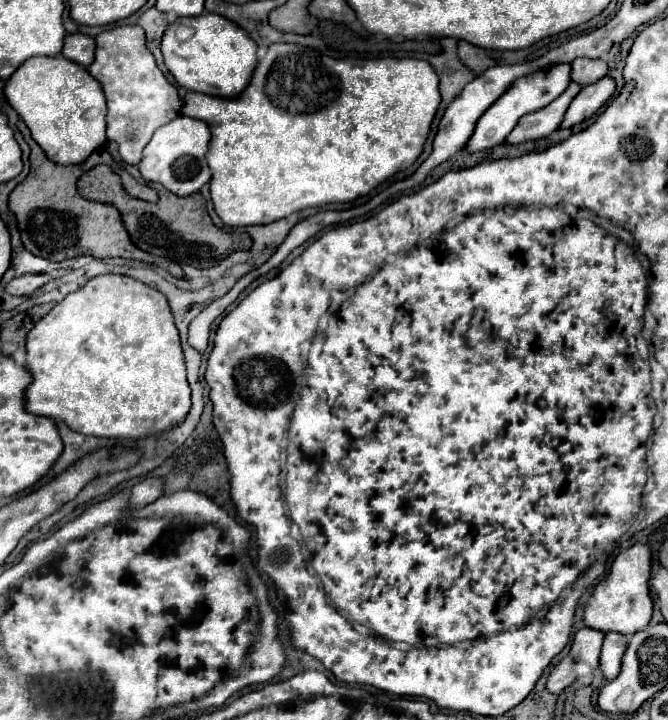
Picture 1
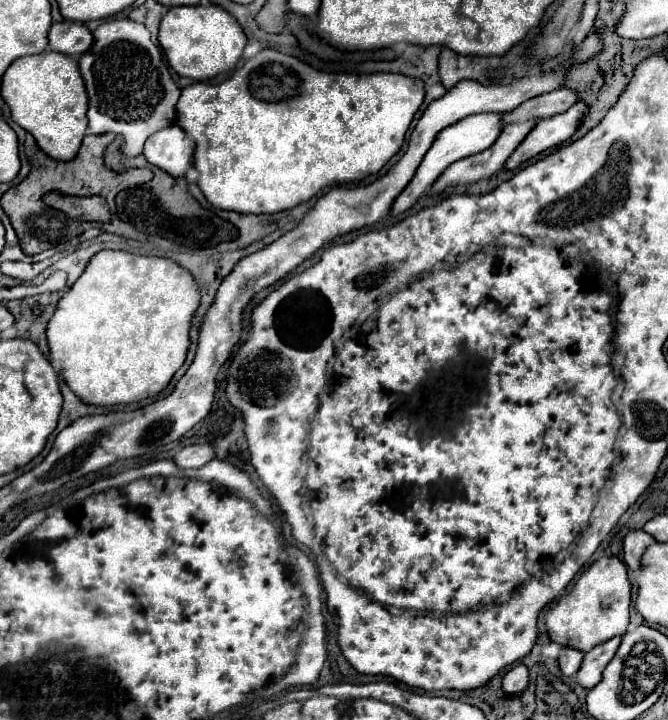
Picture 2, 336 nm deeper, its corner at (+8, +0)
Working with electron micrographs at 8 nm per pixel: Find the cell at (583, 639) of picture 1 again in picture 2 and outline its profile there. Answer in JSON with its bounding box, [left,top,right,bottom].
[558,648,584,676]

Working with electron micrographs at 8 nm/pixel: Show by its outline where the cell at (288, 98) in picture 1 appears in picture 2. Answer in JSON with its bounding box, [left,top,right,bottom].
[176,48,424,214]

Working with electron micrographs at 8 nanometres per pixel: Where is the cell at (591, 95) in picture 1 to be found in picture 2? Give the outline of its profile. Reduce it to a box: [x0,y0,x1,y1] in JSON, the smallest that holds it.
[506,102,588,170]

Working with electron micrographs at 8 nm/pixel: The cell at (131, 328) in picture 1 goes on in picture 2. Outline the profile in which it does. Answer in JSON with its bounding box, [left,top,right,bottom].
[46,250,200,406]

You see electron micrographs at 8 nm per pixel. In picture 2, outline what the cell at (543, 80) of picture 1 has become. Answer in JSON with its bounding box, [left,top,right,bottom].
[390,114,502,216]

